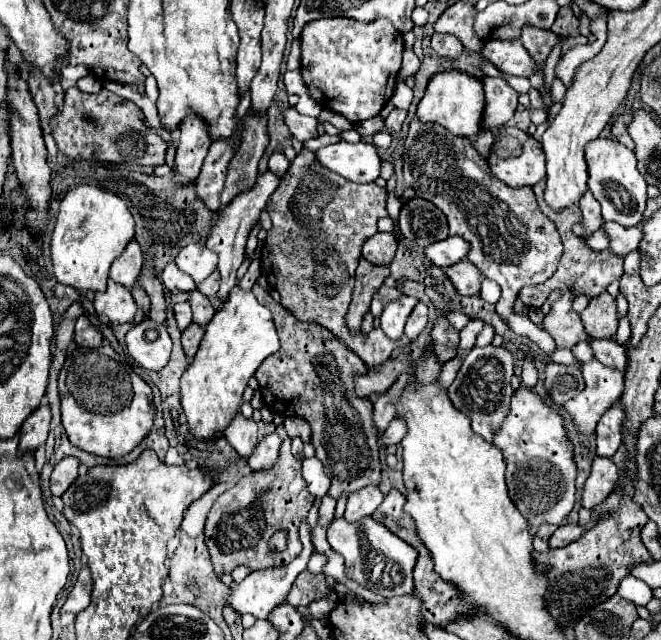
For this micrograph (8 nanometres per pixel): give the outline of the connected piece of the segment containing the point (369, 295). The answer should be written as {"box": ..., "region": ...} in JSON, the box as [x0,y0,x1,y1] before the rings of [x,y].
{"box":[347,259,389,335],"region":[[[365,259],[359,261],[357,275],[355,275],[355,291],[353,299],[347,311],[347,327],[355,331],[355,335],[361,333],[361,321],[365,313],[369,313],[369,305],[377,289],[383,285],[385,277],[389,275],[389,267],[377,267],[373,263],[367,263]]]}

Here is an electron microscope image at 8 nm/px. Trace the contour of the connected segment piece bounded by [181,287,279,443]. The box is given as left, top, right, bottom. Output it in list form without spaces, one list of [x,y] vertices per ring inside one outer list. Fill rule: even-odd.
[[[235,287],[229,301],[215,313],[205,327],[205,337],[195,353],[191,365],[181,379],[181,407],[185,411],[189,431],[195,439],[213,443],[231,419],[239,413],[247,381],[255,375],[257,367],[279,349],[273,317],[267,307],[257,303],[251,291]]]

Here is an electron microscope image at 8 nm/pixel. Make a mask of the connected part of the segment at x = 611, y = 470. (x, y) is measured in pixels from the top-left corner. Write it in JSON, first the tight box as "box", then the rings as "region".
{"box":[581,457,619,509],"region":[[[595,457],[591,475],[585,481],[585,489],[583,489],[583,501],[581,501],[583,507],[593,509],[595,505],[603,503],[613,493],[617,477],[619,477],[619,469],[611,459]]]}

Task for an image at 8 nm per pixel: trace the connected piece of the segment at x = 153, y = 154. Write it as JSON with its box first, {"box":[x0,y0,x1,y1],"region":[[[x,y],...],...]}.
{"box":[51,87,167,167],"region":[[[79,87],[65,91],[63,107],[51,117],[51,129],[59,151],[71,161],[99,161],[99,163],[137,163],[157,167],[165,163],[167,141],[145,125],[143,111],[109,89],[99,93],[83,93]]]}

